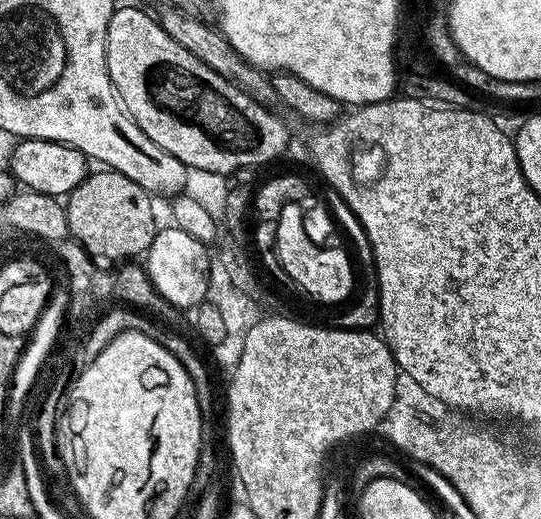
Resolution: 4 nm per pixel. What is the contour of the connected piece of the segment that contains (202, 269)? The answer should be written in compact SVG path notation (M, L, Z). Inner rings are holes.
M175 226L161 227L151 237L146 253L146 267L158 294L166 298L175 308L181 310L195 309L205 303L208 298L208 251L209 245L202 243L198 238L190 238L186 230Z

